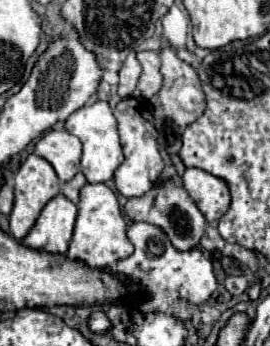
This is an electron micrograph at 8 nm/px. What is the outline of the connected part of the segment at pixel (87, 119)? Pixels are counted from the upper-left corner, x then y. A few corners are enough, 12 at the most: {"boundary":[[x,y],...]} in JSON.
{"boundary":[[105,101],[77,109],[65,129],[81,139],[81,173],[111,181],[123,163]]}

